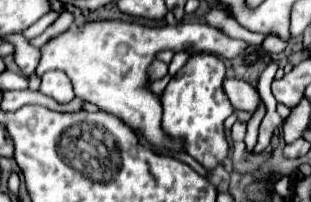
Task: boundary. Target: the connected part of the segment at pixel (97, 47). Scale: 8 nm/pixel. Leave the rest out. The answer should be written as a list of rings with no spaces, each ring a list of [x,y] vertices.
[[[95,21],[85,23],[77,31],[65,31],[41,47],[41,63],[35,75],[41,77],[49,69],[61,69],[69,75],[75,95],[87,103],[97,105],[109,115],[117,115],[127,127],[139,133],[149,145],[157,149],[169,149],[173,153],[183,151],[183,139],[169,137],[161,127],[161,97],[155,95],[149,85],[147,69],[156,54],[169,49],[178,52],[189,47],[194,52],[211,52],[225,59],[241,57],[247,51],[245,41],[227,37],[211,25],[181,23],[178,26],[147,27],[127,21]]]

